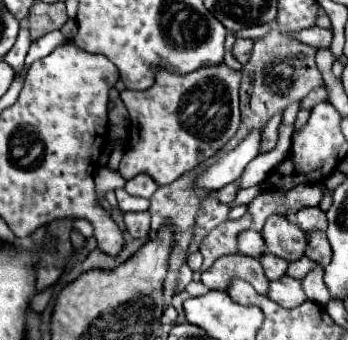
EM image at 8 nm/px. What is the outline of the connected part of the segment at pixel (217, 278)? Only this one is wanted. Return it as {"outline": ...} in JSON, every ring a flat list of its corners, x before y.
{"outline":[[227,255,223,259,217,259,211,269,203,271,201,281,209,289,227,291,233,279,243,279,255,287,257,293,267,295,269,293,269,279,263,273,263,267,259,259,247,257,247,255]]}

